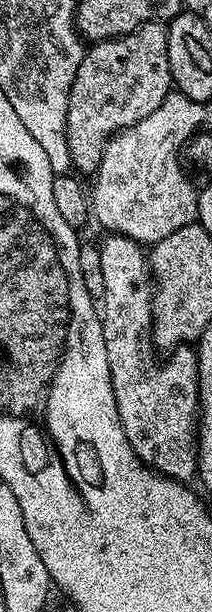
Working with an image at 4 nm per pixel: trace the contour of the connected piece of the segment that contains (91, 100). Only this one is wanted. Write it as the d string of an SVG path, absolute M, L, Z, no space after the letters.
M163 23L143 24L125 36L93 43L84 53L78 74L74 74L74 86L70 86L70 106L66 110L66 146L70 146L73 169L77 173L95 174L108 139L122 129L134 126L134 122L142 122L146 114L158 110L173 88L168 57L168 30Z

